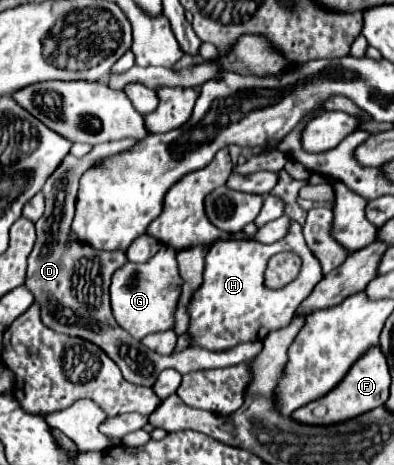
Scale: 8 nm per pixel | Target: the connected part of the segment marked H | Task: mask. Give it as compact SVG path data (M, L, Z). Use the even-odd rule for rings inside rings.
M291 221L285 238L273 244L261 244L255 240L217 240L209 246L205 256L203 282L193 292L193 298L187 306L189 312L189 328L187 334L191 338L191 346L207 348L207 350L227 350L234 346L255 340L263 340L269 332L287 326L297 306L309 296L311 288L321 280L321 264L309 248L305 246L302 226ZM277 252L295 252L301 258L299 276L281 288L267 288L263 282L263 274L267 262Z

